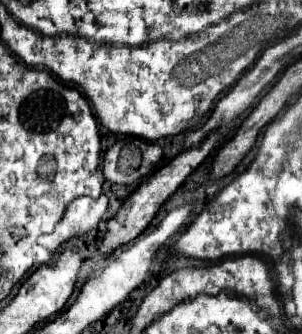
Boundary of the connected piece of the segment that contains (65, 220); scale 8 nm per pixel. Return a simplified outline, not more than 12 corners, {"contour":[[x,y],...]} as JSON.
{"contour":[[105,194],[73,200],[39,244],[55,252],[63,242],[97,228]]}

